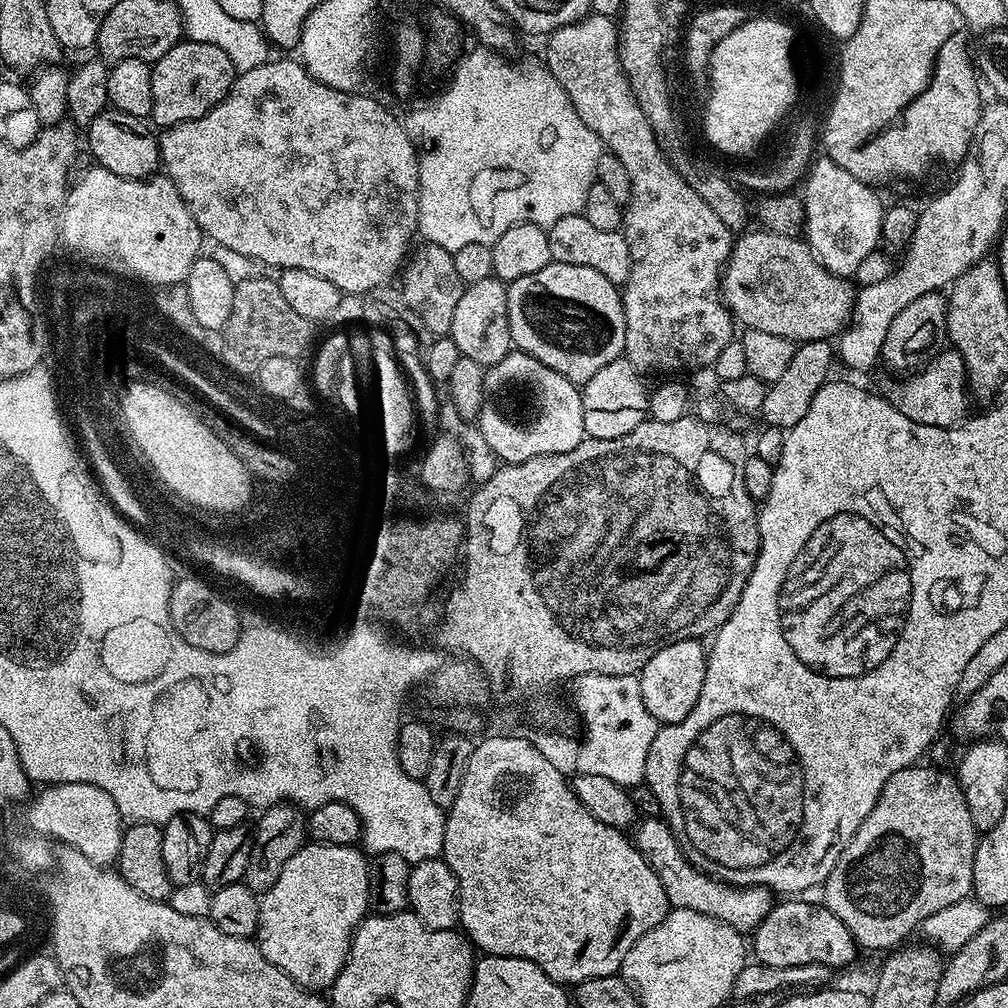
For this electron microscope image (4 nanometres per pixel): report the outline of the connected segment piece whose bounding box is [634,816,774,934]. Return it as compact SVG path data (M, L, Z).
M645 816L635 825L634 843L636 849L646 858L646 862L658 874L658 882L662 882L662 890L666 890L666 898L672 908L689 908L698 910L698 914L706 914L718 922L726 922L741 934L751 934L770 914L774 903L774 893L769 888L750 886L741 888L727 884L724 880L715 880L707 872L695 867L689 853L682 849L681 841L672 833L672 828L660 816Z

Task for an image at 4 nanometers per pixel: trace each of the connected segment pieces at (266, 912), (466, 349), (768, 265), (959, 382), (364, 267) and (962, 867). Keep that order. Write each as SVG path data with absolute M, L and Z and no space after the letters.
M308 842L298 849L290 862L286 862L286 866L282 866L278 882L263 893L260 926L256 929L255 939L267 960L281 968L295 984L309 990L328 990L343 970L352 937L368 911L368 860L365 853L356 846Z
M491 276L467 285L454 311L450 335L461 356L472 358L483 366L502 362L502 358L514 348L508 321L508 284Z
M767 230L745 231L743 234L735 237L732 253L728 259L728 263L724 266L722 273L722 295L724 302L728 306L728 311L732 313L732 319L737 325L744 324L745 329L753 328L754 330L762 330L765 334L778 334L778 338L786 338L793 342L805 344L811 340L832 340L839 337L845 328L849 327L852 322L852 312L856 308L857 289L852 288L852 280L836 276L832 272L828 272L817 259L815 252L808 246L803 239L795 236L787 236L786 234L778 234L777 232L769 232Z
M941 351L939 356L929 360L923 368L897 380L900 380L897 384L889 386L886 398L899 412L906 414L906 418L914 422L922 422L922 426L938 426L939 428L952 428L955 424L962 424L969 419L968 375L959 352Z
M269 59L262 66L254 66L254 70L239 73L232 89L202 118L187 120L175 124L172 128L163 129L159 133L160 162L172 185L182 194L184 205L194 214L201 233L209 236L209 241L230 246L230 250L238 250L238 254L268 264L275 270L297 268L310 270L310 274L318 274L338 286L342 294L363 294L378 286L389 283L392 275L401 271L406 257L409 255L408 243L418 232L420 223L420 171L418 156L412 139L408 136L407 127L388 108L383 108L368 94L343 92L332 89L322 82L316 81L304 68L299 59Z
M913 766L911 768L898 770L898 774L891 776L886 782L886 786L882 786L882 794L878 794L878 802L874 802L874 810L870 810L870 814L866 814L862 826L858 826L854 838L850 838L850 842L842 850L842 854L838 858L834 870L830 870L830 874L822 885L822 893L824 892L824 900L822 900L823 907L829 908L832 913L848 927L850 934L854 937L857 945L859 945L861 949L895 949L901 942L907 941L904 939L906 939L912 931L915 930L916 932L924 920L930 918L932 914L937 914L940 910L945 910L946 906L953 906L953 904L959 900L969 899L972 891L974 854L976 853L978 833L974 822L970 818L970 810L966 806L966 798L960 789L959 779L957 779L953 773L951 776L950 773L944 772L948 770L941 770L936 766L927 766L928 768L920 767L921 766Z

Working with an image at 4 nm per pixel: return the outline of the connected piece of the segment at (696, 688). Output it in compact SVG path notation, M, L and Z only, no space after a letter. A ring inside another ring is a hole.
M683 640L674 642L658 654L654 654L638 673L644 711L657 721L657 725L677 724L694 710L694 702L698 702L698 694L702 694L702 682L706 678L708 653L700 640Z

